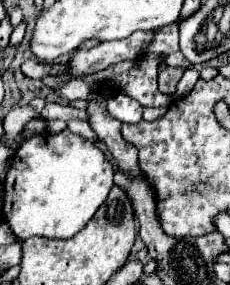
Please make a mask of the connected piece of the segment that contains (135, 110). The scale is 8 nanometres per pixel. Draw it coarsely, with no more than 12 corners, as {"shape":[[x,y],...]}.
{"shape":[[112,93],[108,113],[122,123],[138,123],[142,105],[126,93]]}

